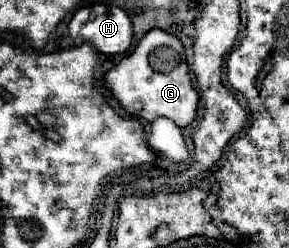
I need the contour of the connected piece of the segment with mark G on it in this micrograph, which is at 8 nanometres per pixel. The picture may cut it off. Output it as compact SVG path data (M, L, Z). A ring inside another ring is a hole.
M149 30L139 40L135 50L105 74L105 88L123 106L123 110L127 110L127 114L147 122L165 116L171 118L179 128L185 128L193 122L197 112L199 94L191 86L185 48L165 30Z

